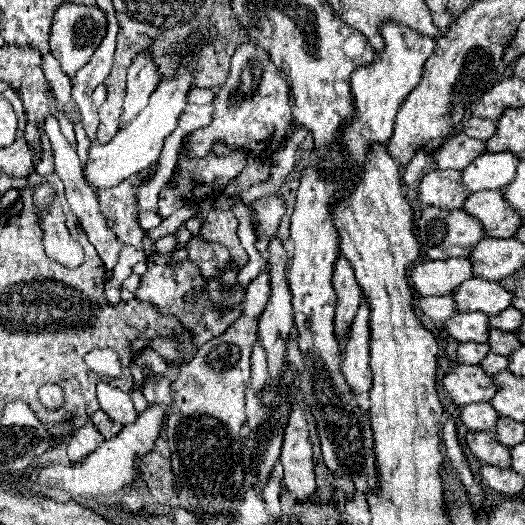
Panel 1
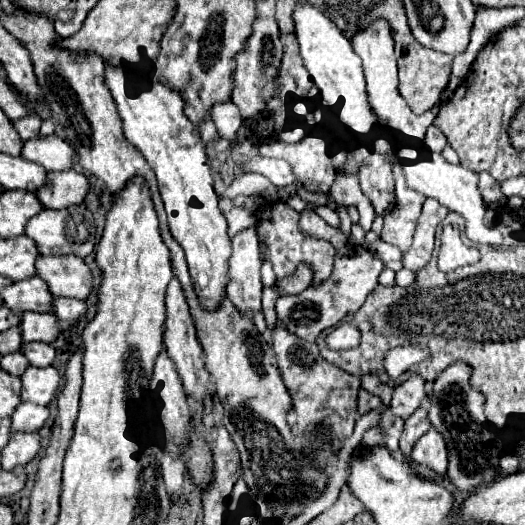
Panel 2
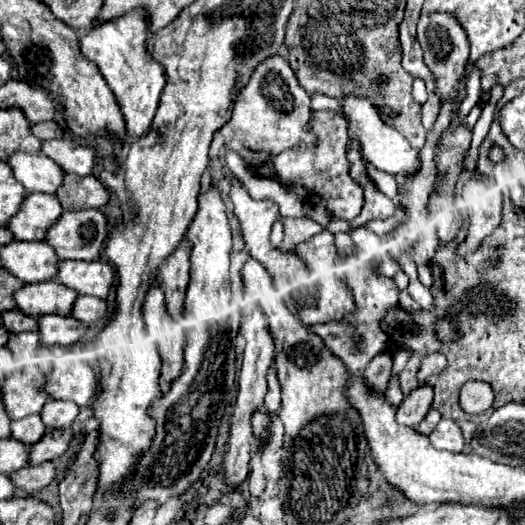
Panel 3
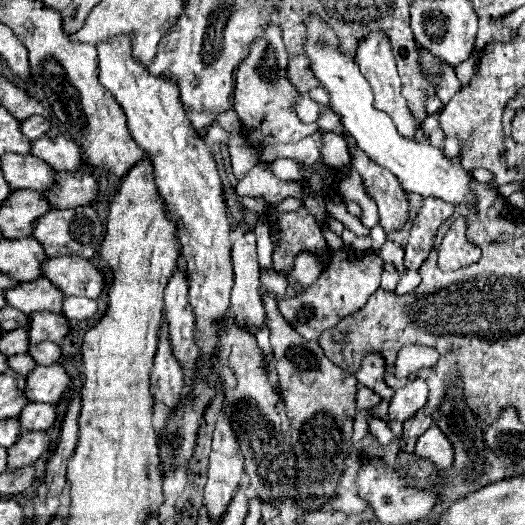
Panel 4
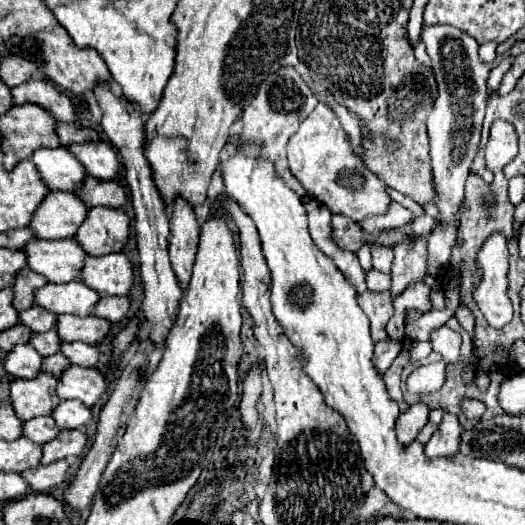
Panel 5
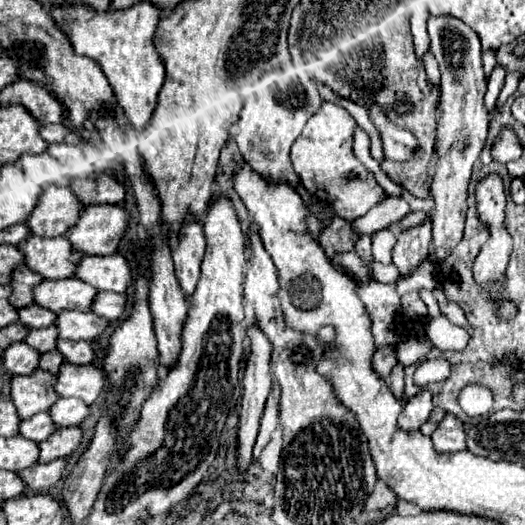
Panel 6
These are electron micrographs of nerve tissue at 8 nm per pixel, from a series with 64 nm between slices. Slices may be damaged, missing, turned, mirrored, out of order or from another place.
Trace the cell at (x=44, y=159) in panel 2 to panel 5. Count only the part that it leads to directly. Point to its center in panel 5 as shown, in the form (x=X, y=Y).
(x=101, y=161)

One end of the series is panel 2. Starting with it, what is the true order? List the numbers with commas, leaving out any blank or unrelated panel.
2, 4, 1, 3, 6, 5

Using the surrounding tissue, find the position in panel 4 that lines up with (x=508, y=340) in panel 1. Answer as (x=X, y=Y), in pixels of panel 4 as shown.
(x=16, y=340)

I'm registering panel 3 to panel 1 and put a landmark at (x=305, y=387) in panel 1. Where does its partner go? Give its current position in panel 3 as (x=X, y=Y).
(x=224, y=385)

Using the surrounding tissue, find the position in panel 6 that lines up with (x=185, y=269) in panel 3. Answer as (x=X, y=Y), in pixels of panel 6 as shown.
(x=196, y=264)

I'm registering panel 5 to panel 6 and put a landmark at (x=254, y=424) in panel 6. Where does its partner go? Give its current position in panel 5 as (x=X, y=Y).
(x=248, y=427)

